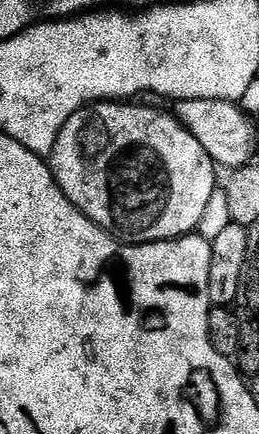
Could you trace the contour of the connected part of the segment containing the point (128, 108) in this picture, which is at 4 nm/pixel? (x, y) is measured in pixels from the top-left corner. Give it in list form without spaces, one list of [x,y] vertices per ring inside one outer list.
[[[103,101],[101,103],[92,103],[88,107],[83,107],[81,111],[77,111],[64,125],[64,129],[58,138],[58,144],[52,152],[53,173],[68,198],[77,207],[83,209],[89,208],[89,203],[106,203],[110,199],[110,215],[114,218],[115,225],[134,243],[162,243],[166,239],[180,239],[183,235],[197,232],[198,226],[202,224],[202,219],[206,215],[208,201],[212,201],[215,191],[219,190],[220,187],[220,183],[218,183],[220,171],[215,164],[214,158],[207,153],[204,145],[200,143],[197,137],[182,124],[181,119],[173,114],[170,115],[165,115],[158,107],[145,107],[142,101]]]

